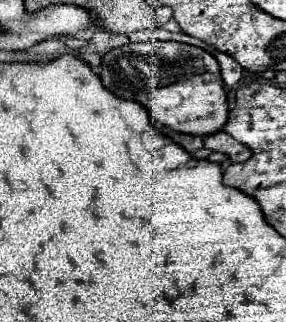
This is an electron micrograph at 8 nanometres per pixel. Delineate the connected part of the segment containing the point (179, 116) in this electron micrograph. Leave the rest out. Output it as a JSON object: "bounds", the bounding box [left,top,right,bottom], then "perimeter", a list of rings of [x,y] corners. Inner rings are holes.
{"bounds":[101,41,229,137],"perimeter":[[[147,41],[111,49],[103,55],[101,81],[111,93],[145,105],[155,121],[179,133],[203,137],[221,131],[229,117],[219,63],[211,53],[195,45]]]}

